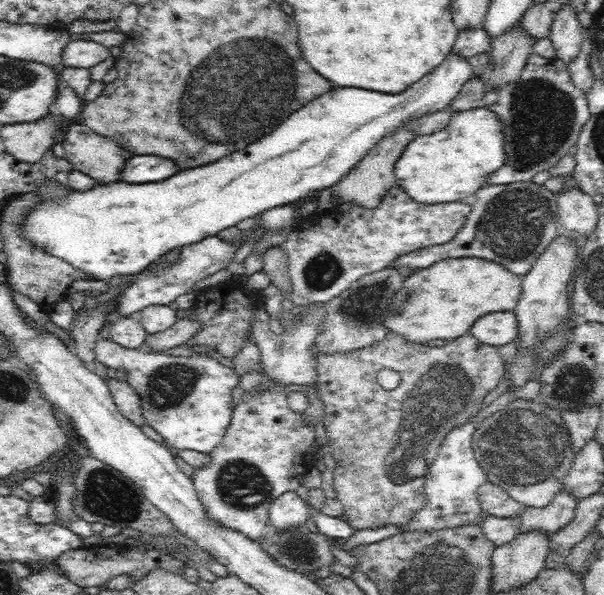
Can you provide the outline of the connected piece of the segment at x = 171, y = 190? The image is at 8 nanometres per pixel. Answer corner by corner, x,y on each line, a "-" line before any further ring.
451,51
438,67
423,75
402,93
392,95
350,86
333,87
289,115
270,135
212,164
179,171
162,181
138,185
118,181
100,184
85,191
68,186
63,198
44,200
31,207
21,223
21,234
34,245
45,249
46,253
67,261
96,280
107,281
114,275
133,277
170,250
198,243
226,227
238,225
248,217
258,216
267,209
294,203
306,197
309,191
336,185
356,168
368,151
387,133
395,132
410,119
448,109
450,101
460,93
470,78
472,66
469,59

